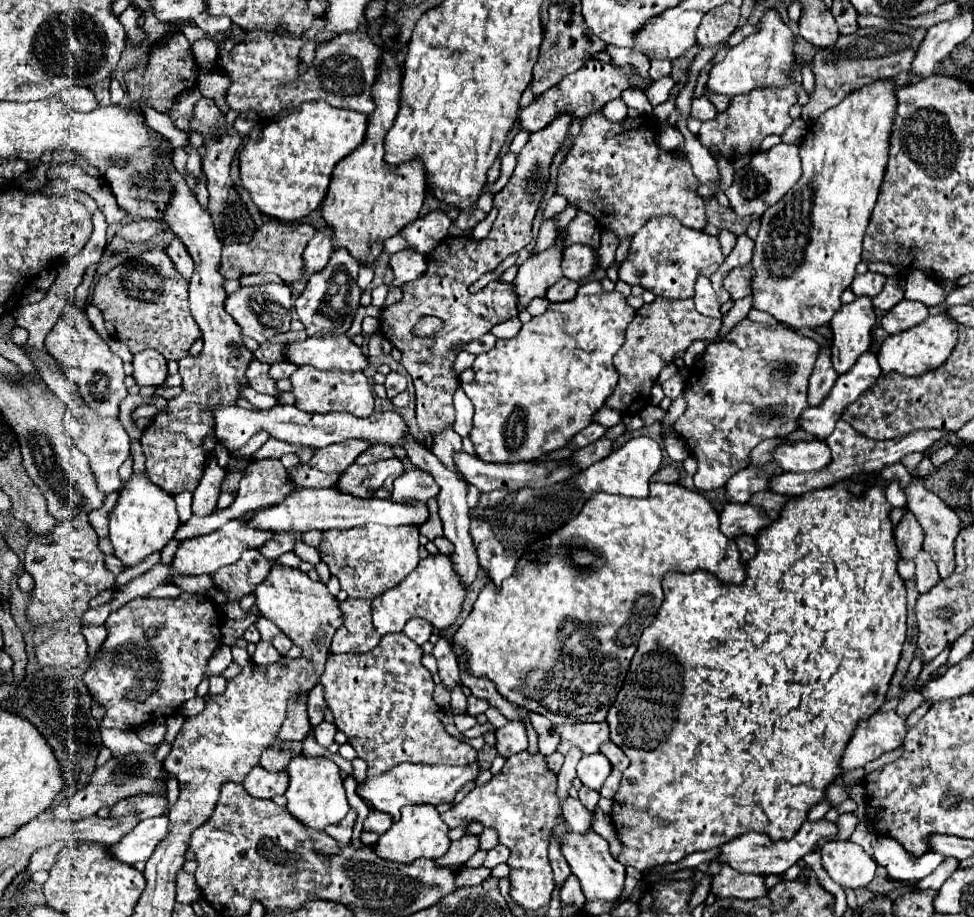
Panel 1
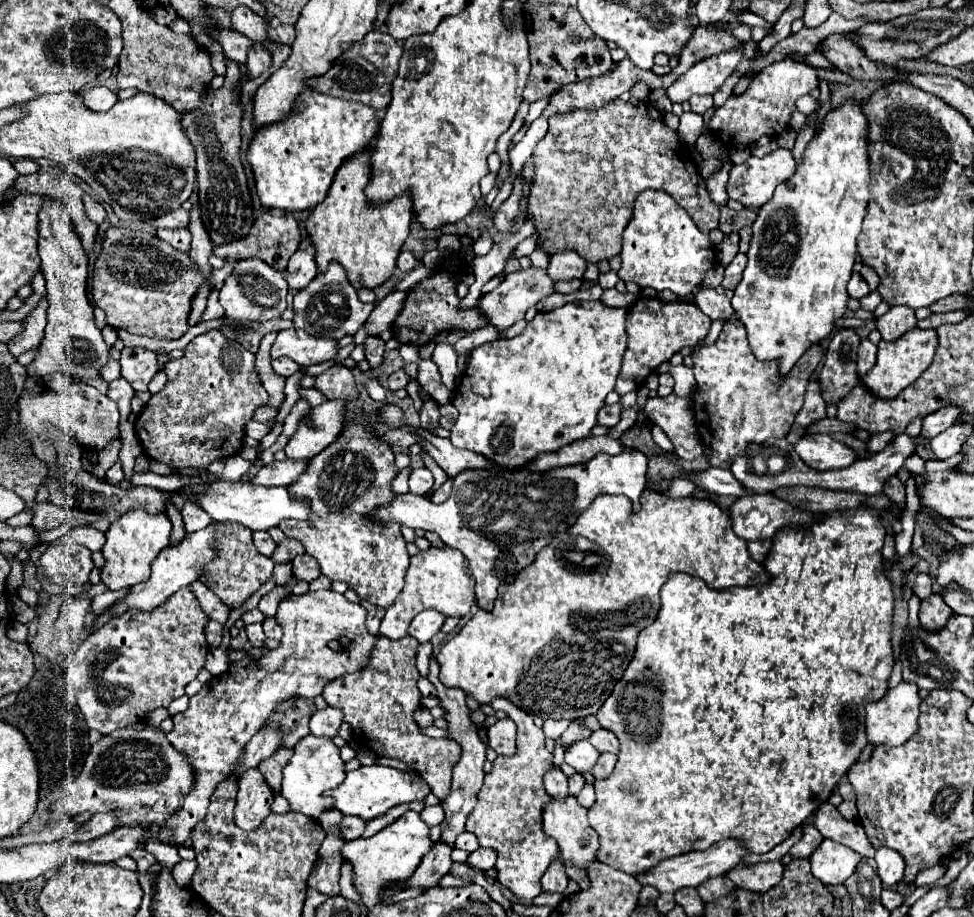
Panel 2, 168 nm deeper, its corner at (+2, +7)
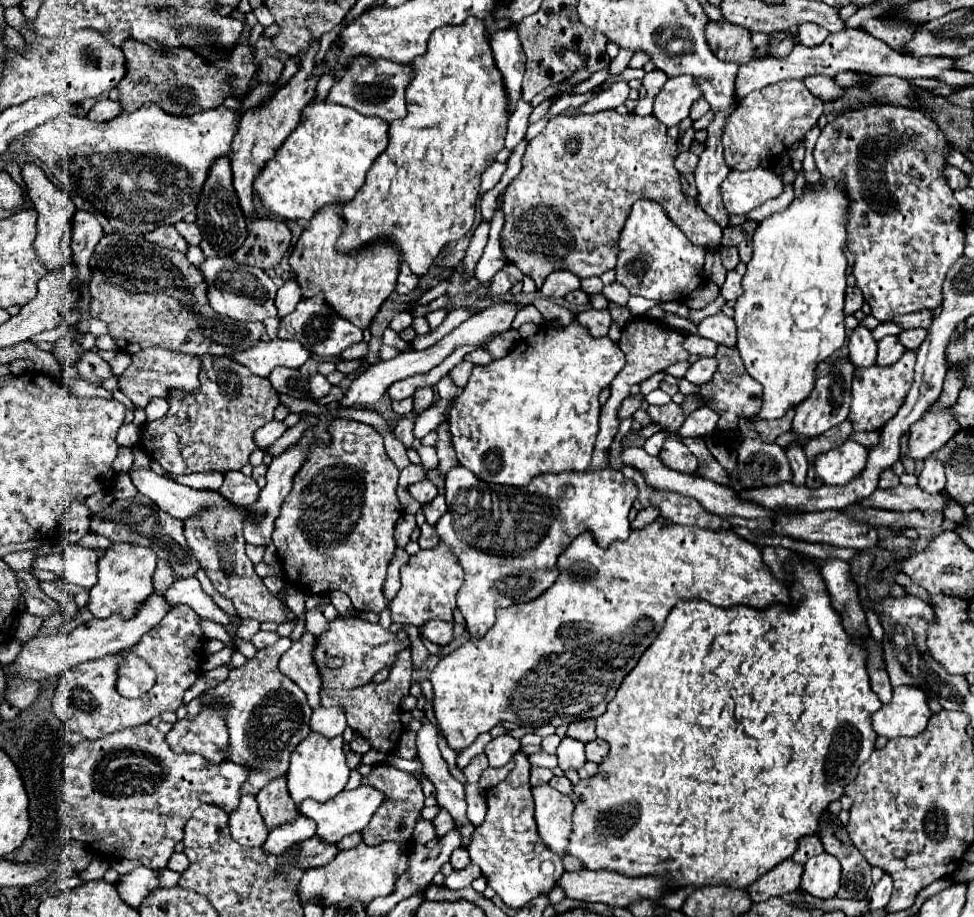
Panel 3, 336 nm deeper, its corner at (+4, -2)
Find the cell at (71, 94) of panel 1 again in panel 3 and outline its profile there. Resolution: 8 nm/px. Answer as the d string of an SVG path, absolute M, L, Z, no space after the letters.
M103 99L99 101L91 111L89 111L89 119L91 121L109 121L109 119L115 119L117 115L121 115L121 105L117 101L111 101L111 99Z

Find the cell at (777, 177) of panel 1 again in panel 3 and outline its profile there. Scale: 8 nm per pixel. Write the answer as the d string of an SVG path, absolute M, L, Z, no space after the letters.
M751 169L751 171L731 171L721 183L721 199L731 215L749 213L751 209L775 199L783 191L783 179L771 169Z

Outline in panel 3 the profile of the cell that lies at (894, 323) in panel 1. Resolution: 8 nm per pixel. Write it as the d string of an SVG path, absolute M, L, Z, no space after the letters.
M887 335L879 341L879 353L877 353L875 365L889 367L897 363L897 359L901 359L903 353L905 353L905 347L899 343L899 339L895 335Z

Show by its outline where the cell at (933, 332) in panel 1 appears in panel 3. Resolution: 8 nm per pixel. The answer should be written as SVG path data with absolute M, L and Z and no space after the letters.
M905 351L905 355L891 367L857 367L851 385L851 411L849 421L855 431L881 431L889 419L899 411L909 387L913 383L913 367L915 367L915 351Z

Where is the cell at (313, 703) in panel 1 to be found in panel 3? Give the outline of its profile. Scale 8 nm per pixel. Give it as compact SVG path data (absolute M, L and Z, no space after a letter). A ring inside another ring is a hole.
M283 637L275 645L261 649L255 659L233 669L223 683L207 689L201 697L203 707L219 703L225 709L221 715L225 715L225 725L229 727L227 761L249 767L249 779L245 787L241 787L241 795L257 795L271 779L283 777L289 767L291 751L311 733L311 707L305 693L277 669L281 655L289 647L291 639ZM279 679L285 679L281 687Z

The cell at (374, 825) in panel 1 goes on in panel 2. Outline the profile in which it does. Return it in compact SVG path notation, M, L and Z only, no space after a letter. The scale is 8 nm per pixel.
M345 816L343 822L341 822L341 834L345 840L355 840L355 838L361 838L363 830L365 830L365 824L367 820L363 818L351 818L351 816Z

